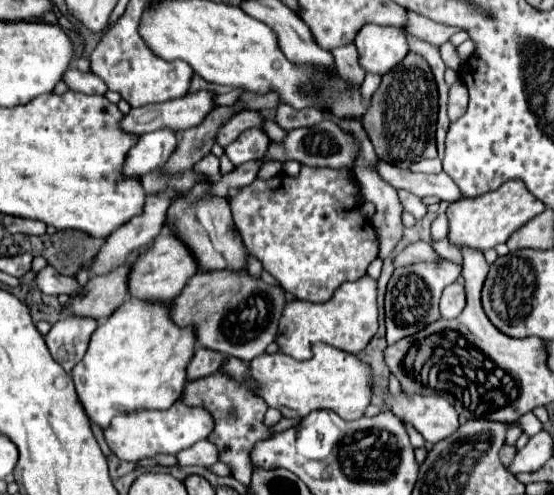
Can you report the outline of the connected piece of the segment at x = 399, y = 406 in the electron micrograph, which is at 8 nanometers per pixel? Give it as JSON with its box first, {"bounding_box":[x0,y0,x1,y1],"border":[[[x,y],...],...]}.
{"bounding_box":[389,395,459,443],"border":[[[389,395],[391,411],[401,419],[413,423],[413,427],[429,441],[437,443],[453,435],[459,427],[455,407],[441,397],[399,397]]]}

